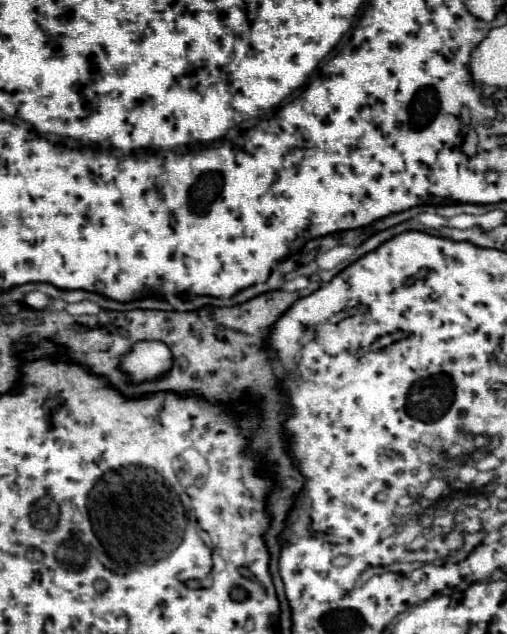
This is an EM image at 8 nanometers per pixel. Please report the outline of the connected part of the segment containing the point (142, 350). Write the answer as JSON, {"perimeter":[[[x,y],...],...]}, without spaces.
{"perimeter":[[[148,341],[148,343],[136,343],[132,351],[124,355],[120,367],[130,375],[132,383],[142,383],[164,375],[171,369],[172,364],[172,353],[168,345]]]}

